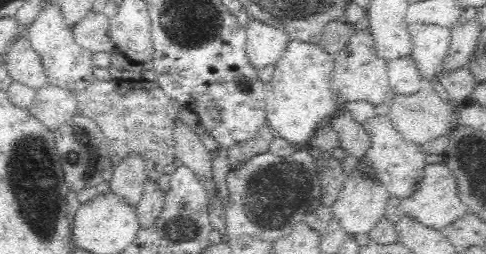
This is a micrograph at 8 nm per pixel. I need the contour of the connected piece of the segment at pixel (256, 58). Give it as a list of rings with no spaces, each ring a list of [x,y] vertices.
[[[252,22],[246,26],[246,58],[254,70],[262,70],[268,64],[275,64],[284,52],[289,36],[263,22]]]

